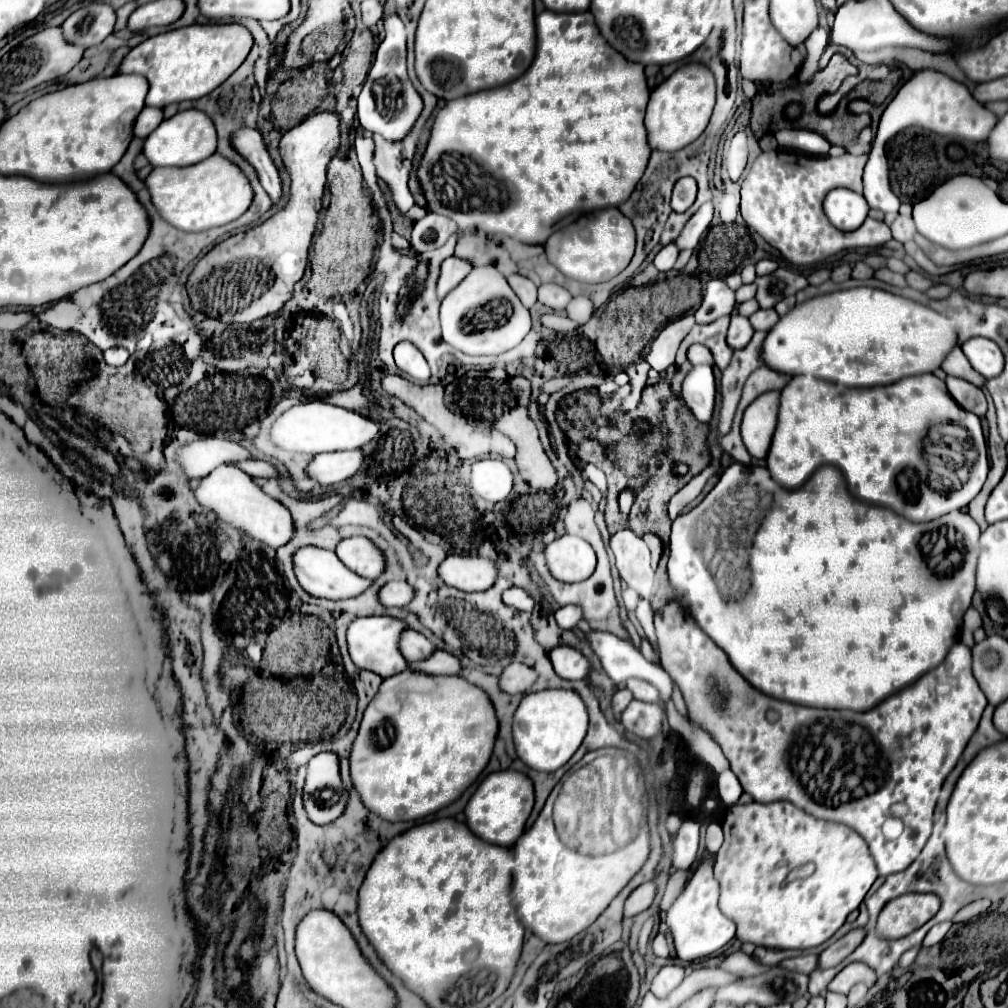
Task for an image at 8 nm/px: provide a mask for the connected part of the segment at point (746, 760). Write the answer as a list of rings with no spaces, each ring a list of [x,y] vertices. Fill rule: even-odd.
[[[676,601],[660,609],[660,613],[654,617],[654,625],[660,645],[660,663],[664,671],[668,671],[668,675],[678,683],[690,719],[706,729],[712,739],[722,747],[726,759],[730,761],[730,769],[734,771],[738,781],[744,783],[744,791],[752,795],[754,801],[790,801],[816,819],[844,823],[864,837],[882,877],[900,873],[912,865],[932,833],[932,813],[942,783],[958,763],[986,707],[986,697],[980,691],[970,669],[970,647],[966,647],[962,641],[954,643],[946,659],[936,669],[922,675],[910,687],[890,695],[872,711],[858,715],[854,711],[802,707],[762,695],[760,691],[750,687],[750,683],[746,683],[742,675],[738,675],[738,671],[730,665],[726,653],[700,627],[696,627],[694,619],[684,613]],[[718,685],[720,693],[722,687],[724,693],[728,691],[726,711],[716,711],[714,707],[710,707],[710,693],[718,693]],[[894,803],[906,805],[908,812],[903,818],[891,814],[890,809]],[[889,817],[903,822],[903,832],[899,837],[884,835],[882,827]]]

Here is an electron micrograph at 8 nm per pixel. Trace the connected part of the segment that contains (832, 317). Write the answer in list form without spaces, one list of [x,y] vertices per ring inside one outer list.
[[[856,287],[846,291],[814,297],[798,303],[768,331],[762,341],[762,361],[766,367],[788,375],[810,375],[844,387],[876,387],[890,385],[908,375],[932,373],[940,367],[950,347],[956,345],[956,329],[950,321],[912,299],[892,295],[882,289]]]

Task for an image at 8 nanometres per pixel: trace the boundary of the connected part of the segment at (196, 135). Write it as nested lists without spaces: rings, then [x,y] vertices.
[[[190,109],[180,111],[170,119],[164,119],[160,127],[150,133],[144,141],[142,153],[150,161],[152,167],[188,167],[196,165],[204,159],[208,159],[216,151],[216,131],[210,117],[206,117],[202,111]]]

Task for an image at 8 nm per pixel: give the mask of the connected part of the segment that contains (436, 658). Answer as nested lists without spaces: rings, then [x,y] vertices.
[[[434,651],[434,655],[430,655],[430,659],[424,659],[422,663],[410,663],[412,671],[422,671],[428,675],[458,675],[460,671],[460,661],[450,655],[448,651]]]

